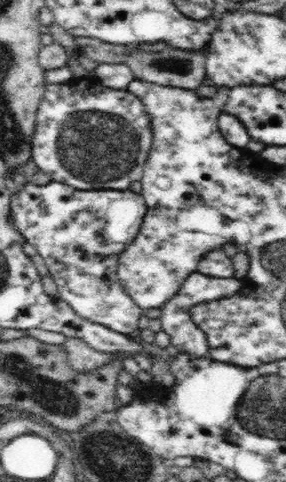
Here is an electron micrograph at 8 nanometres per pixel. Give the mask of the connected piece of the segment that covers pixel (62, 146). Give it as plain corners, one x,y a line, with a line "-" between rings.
67,82
63,84
46,84
43,98
40,100
36,112
36,125
32,136
31,154
32,160
37,167
49,174
51,181
61,182
79,190
128,190
134,182
141,181
144,174
145,162
151,150
153,142
153,129
151,129
151,115
147,113
143,101
127,89
112,89
101,84
89,86
87,90
81,92
79,84

